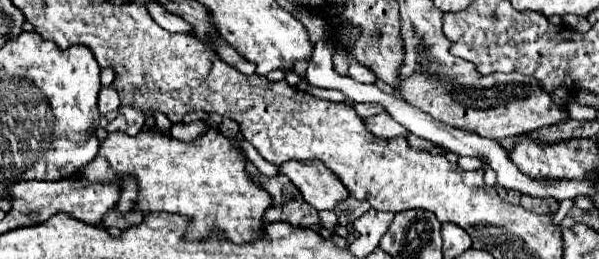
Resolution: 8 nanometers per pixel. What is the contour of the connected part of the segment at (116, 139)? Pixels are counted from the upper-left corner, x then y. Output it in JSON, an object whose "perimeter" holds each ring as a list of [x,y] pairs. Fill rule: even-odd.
{"perimeter":[[[209,129],[203,137],[185,143],[179,139],[173,139],[171,135],[163,135],[157,131],[141,131],[135,137],[129,137],[125,133],[109,133],[95,155],[91,163],[81,167],[77,171],[77,179],[81,183],[119,183],[123,187],[125,177],[133,175],[137,181],[137,199],[135,199],[135,211],[141,213],[153,213],[153,211],[165,211],[165,213],[177,213],[191,219],[191,225],[185,239],[209,239],[209,233],[223,231],[223,237],[231,243],[247,243],[261,237],[263,227],[263,215],[265,209],[271,207],[271,195],[267,191],[261,191],[259,183],[251,181],[251,177],[245,171],[245,153],[239,147],[237,139],[227,139],[223,133]]]}

